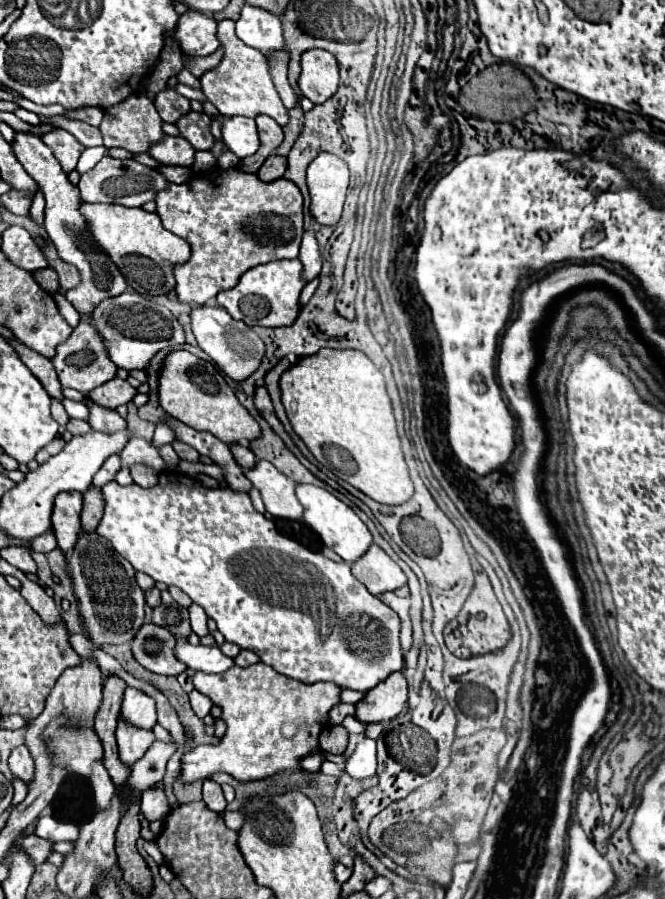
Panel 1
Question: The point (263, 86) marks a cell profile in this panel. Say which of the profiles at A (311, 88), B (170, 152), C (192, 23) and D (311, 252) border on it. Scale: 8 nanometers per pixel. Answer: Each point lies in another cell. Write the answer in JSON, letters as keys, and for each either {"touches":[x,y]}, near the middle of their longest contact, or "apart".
{"A":"apart","B":"apart","C":{"touches":[216,36]},"D":"apart"}

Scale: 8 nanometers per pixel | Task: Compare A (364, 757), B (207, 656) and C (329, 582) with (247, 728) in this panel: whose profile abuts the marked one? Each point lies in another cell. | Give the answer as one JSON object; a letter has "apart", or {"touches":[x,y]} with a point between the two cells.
{"A":"apart","B":{"touches":[214,673]},"C":{"touches":[296,678]}}

